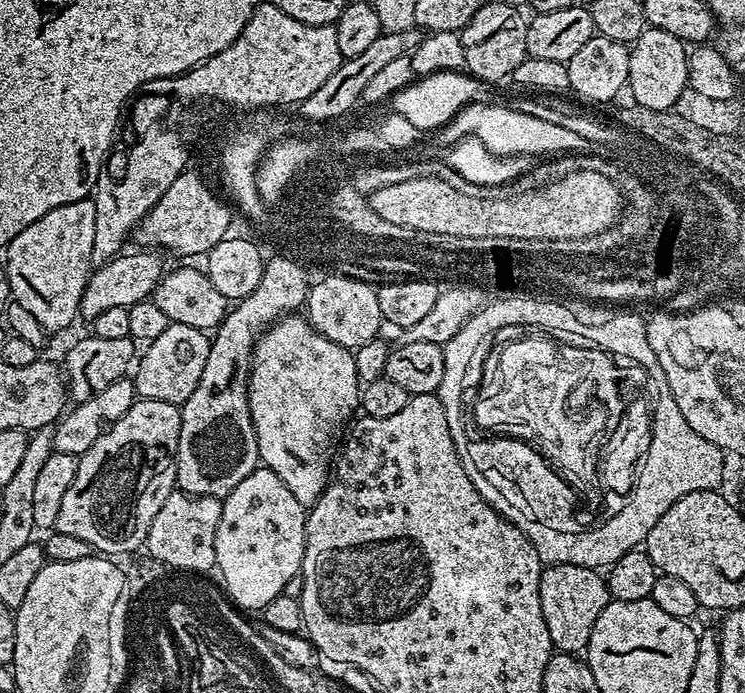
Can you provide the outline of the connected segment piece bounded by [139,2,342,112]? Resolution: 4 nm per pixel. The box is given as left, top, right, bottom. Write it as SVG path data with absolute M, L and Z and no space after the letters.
M262 2L254 14L250 14L242 34L238 34L226 50L192 68L190 74L176 77L176 84L152 84L152 88L143 87L139 92L144 94L144 104L148 104L152 112L156 112L152 100L168 104L168 100L164 100L168 92L208 92L208 96L228 100L228 110L284 106L282 104L296 106L310 98L310 94L338 70L341 62L338 34L333 25L310 26L298 22L298 18L290 18L290 14L282 14L278 6Z

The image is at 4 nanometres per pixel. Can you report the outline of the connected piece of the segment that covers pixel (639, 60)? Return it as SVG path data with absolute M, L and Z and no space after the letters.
M645 28L630 48L630 74L627 91L632 92L631 99L650 110L666 111L675 109L680 95L688 88L688 53L683 40L666 34L666 30Z

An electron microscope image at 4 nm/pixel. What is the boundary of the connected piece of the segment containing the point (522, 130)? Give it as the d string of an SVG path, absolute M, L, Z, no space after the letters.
M477 102L477 103L470 103L466 105L452 120L449 120L447 124L439 129L438 135L440 135L440 140L444 143L444 146L451 146L459 142L459 140L466 139L468 137L472 137L474 139L478 139L480 142L484 143L486 147L493 153L493 155L497 158L503 158L503 156L540 156L536 158L544 158L547 157L549 154L568 154L564 152L576 152L579 150L580 147L585 147L585 141L578 134L574 134L571 130L566 130L563 126L554 125L551 122L543 121L541 118L532 117L530 114L520 113L518 110L512 108L511 106L505 106L503 108L500 104L490 104L491 102Z

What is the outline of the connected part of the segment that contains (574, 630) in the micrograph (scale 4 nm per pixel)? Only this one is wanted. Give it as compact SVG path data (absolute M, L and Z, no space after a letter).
M549 564L540 574L542 618L546 618L546 630L550 630L550 642L556 652L580 654L590 642L590 630L598 622L598 614L608 604L608 581L595 568Z

